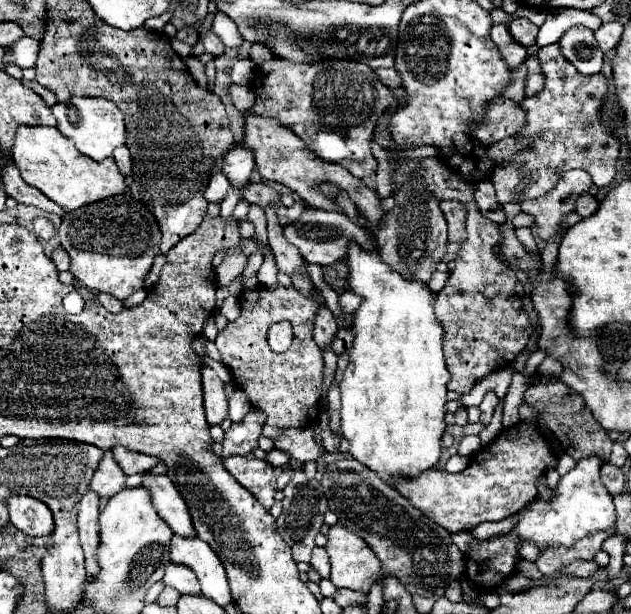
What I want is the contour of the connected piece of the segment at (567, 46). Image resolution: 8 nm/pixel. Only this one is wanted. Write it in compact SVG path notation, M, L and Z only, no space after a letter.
M574 25L564 33L564 37L558 43L560 43L566 59L580 73L592 75L592 73L598 73L602 69L604 55L594 39L594 31L582 27L582 25Z

